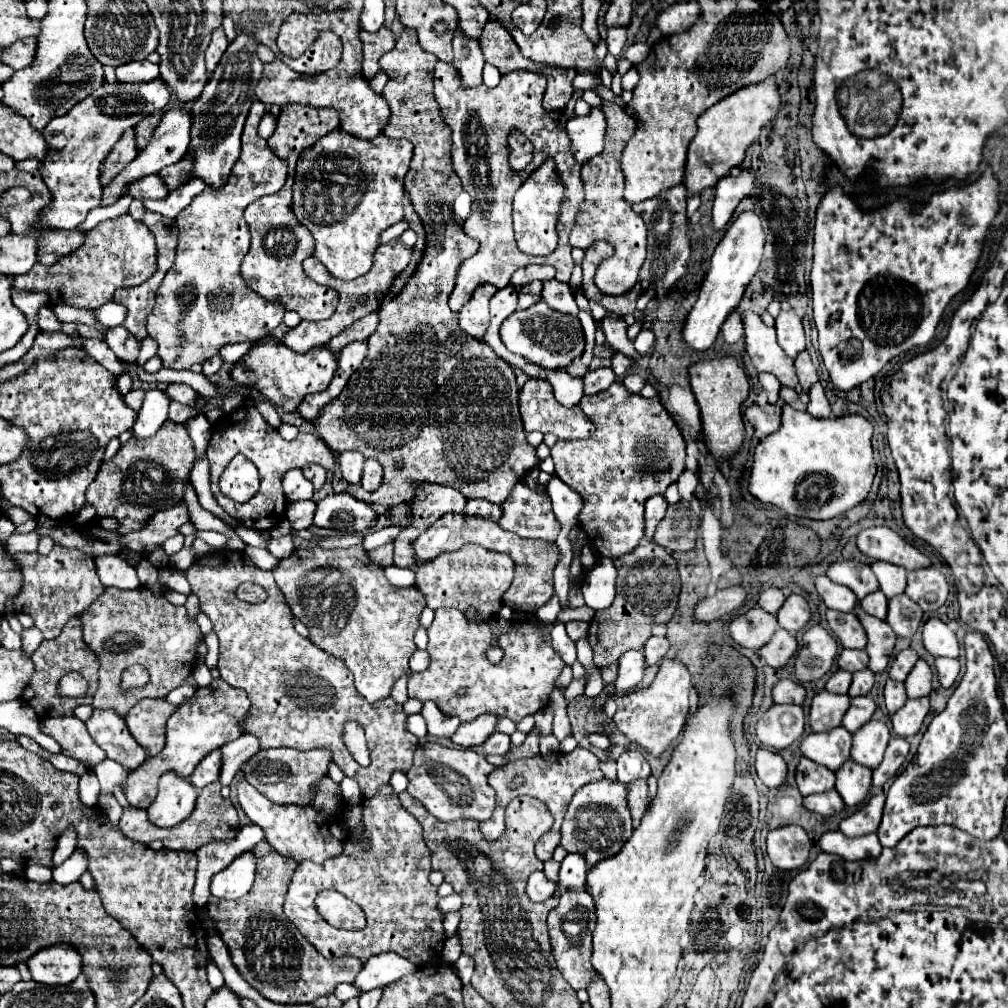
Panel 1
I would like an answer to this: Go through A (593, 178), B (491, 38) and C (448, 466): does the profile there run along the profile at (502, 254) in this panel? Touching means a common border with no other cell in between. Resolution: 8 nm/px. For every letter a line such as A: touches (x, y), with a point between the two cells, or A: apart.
A: touches (582, 183)
B: touches (522, 69)
C: touches (461, 264)

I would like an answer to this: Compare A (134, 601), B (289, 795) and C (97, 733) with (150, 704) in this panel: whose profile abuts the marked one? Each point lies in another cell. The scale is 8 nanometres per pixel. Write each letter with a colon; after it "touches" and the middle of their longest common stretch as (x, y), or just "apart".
A: touches (139, 700)
B: apart
C: touches (133, 738)

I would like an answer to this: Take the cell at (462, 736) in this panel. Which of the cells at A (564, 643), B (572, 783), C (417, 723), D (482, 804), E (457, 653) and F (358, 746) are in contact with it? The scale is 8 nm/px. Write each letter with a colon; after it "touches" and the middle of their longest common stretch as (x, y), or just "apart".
A: apart
B: apart
C: apart
D: touches (466, 747)
E: touches (479, 716)
F: apart

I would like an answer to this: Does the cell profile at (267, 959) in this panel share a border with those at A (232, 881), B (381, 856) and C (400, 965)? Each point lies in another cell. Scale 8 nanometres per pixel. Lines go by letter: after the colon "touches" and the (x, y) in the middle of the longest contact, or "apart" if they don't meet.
A: touches (251, 886)
B: touches (303, 935)
C: touches (357, 974)

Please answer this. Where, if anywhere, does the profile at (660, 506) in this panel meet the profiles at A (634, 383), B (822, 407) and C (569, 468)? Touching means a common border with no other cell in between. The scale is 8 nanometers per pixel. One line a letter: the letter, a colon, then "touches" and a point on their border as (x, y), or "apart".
A: apart
B: apart
C: touches (644, 514)

